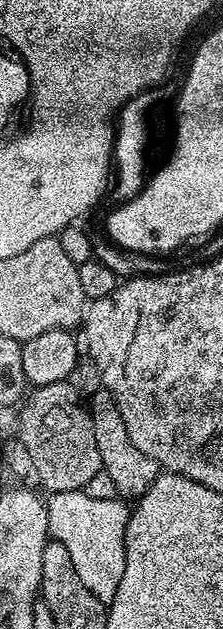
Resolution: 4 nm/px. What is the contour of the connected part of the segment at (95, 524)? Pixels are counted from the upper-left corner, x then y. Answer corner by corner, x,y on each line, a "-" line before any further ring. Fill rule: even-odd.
85,490
52,493
47,500
49,534
52,539
67,546
67,554
71,554
71,563
75,566
75,574
79,574
79,582
83,582
95,598
108,602
115,598
119,578
123,578
125,531
130,509
124,508
120,499
108,500
105,496
89,494

